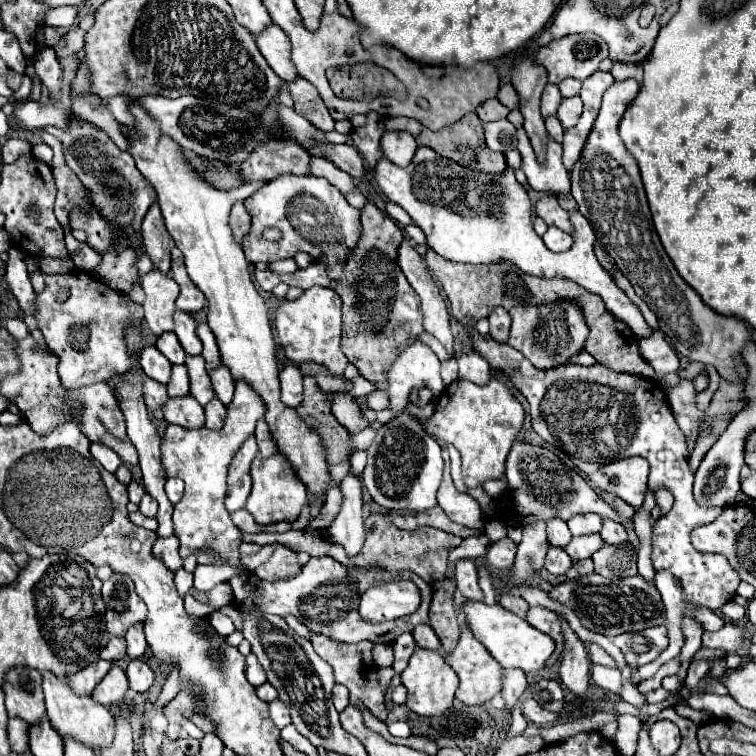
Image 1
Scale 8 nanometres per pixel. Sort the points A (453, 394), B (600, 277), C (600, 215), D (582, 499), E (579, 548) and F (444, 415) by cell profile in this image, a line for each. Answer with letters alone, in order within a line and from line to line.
A F
B
C
D
E

